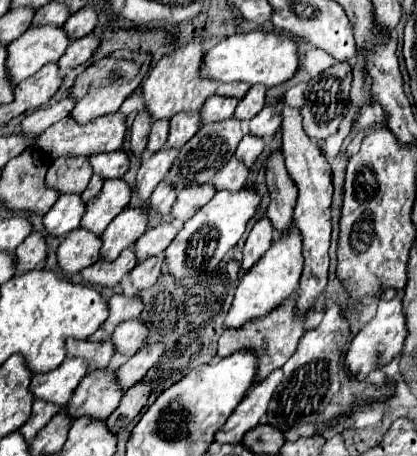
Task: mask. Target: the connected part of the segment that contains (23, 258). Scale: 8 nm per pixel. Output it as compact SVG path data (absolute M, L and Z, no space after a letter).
M32 232L18 248L16 248L16 274L34 270L38 264L46 260L46 236L42 232Z

